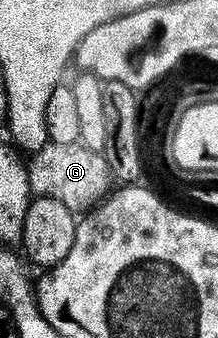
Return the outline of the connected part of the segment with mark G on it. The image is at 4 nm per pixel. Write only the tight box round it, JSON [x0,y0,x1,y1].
[27,141,115,213]

